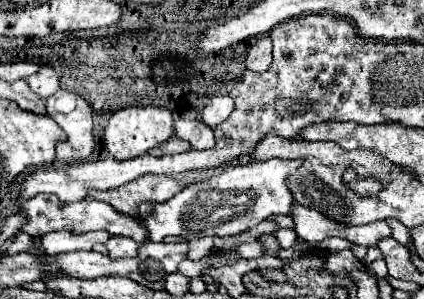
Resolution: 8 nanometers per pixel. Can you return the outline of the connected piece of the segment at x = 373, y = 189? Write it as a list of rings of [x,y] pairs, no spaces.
[[[346,170],[346,174],[342,174],[342,182],[346,182],[350,190],[362,194],[362,198],[378,194],[378,190],[382,190],[382,182],[378,182],[378,178],[358,178],[354,170]]]

